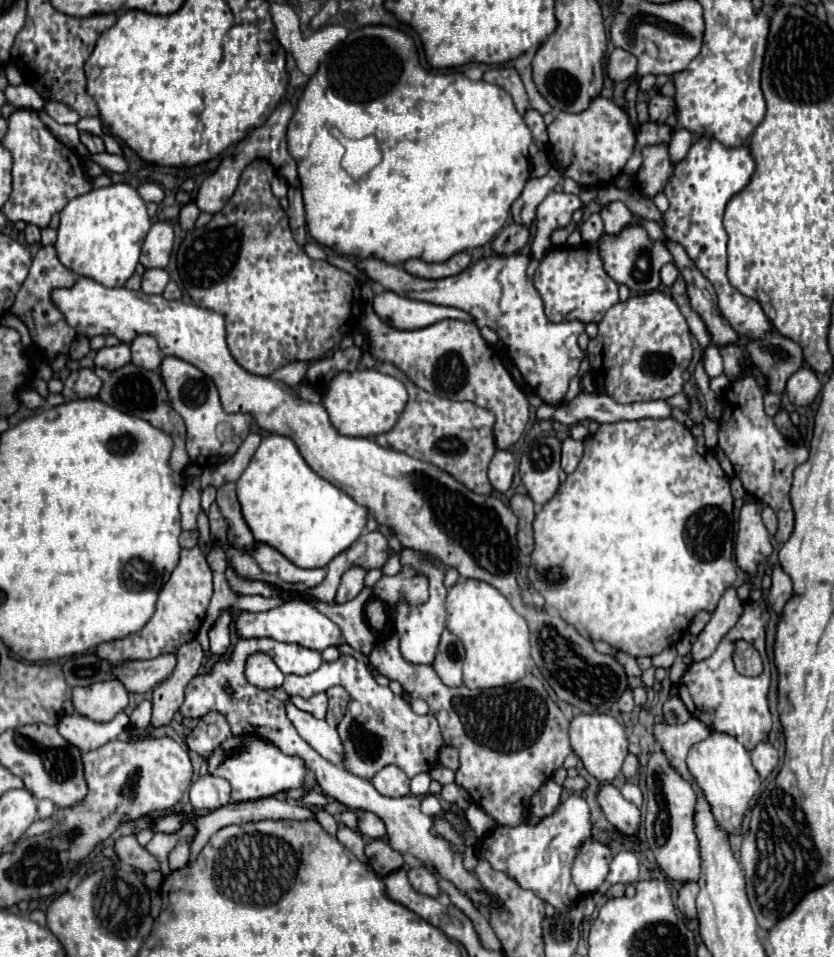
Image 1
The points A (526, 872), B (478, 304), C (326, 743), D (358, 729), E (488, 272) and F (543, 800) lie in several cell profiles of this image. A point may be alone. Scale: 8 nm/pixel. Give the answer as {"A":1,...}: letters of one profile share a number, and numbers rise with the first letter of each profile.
{"A":1,"B":2,"C":3,"D":4,"E":2,"F":5}

